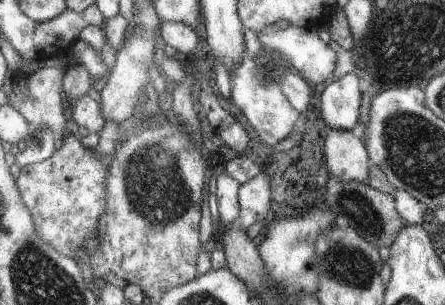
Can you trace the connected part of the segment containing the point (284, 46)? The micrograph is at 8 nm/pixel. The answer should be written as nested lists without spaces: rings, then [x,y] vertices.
[[[268,24],[267,27],[262,28],[257,33],[257,36],[262,47],[280,52],[280,56],[290,60],[291,67],[296,74],[314,85],[324,82],[328,76],[330,77],[330,74],[336,70],[337,61],[336,52],[328,44],[324,44],[320,40],[317,31],[317,28],[304,29],[296,26],[290,26],[282,30],[274,26],[274,24]]]

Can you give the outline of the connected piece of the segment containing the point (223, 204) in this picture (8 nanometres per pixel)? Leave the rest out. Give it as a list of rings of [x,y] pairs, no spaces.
[[[226,173],[217,177],[216,200],[220,213],[220,229],[225,229],[230,224],[235,224],[239,216],[238,192],[241,185]]]

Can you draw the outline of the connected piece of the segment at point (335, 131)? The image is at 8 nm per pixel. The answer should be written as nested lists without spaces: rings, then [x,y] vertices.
[[[328,128],[326,134],[326,143],[324,157],[331,176],[336,176],[338,180],[356,180],[356,182],[365,182],[368,177],[368,152],[362,144],[360,138],[352,134],[353,130],[342,130],[342,128]]]

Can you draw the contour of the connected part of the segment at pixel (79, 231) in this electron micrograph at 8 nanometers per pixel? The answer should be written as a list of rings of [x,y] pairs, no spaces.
[[[74,136],[64,138],[64,145],[58,148],[48,158],[39,164],[28,164],[21,168],[17,181],[23,202],[31,210],[35,218],[36,229],[54,249],[58,249],[64,256],[72,259],[87,258],[82,242],[93,238],[99,233],[99,220],[107,213],[107,186],[108,170],[110,170],[111,156],[100,158],[93,148],[85,148]]]

